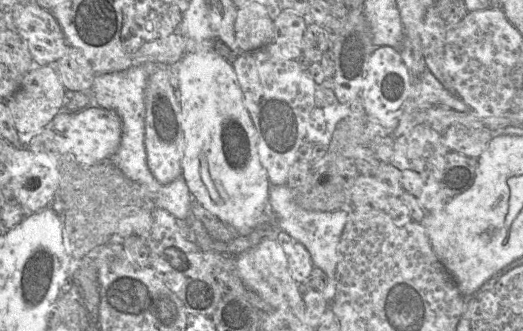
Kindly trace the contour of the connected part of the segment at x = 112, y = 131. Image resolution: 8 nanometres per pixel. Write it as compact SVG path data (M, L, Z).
M90 104L89 107L73 114L63 136L68 142L68 153L72 153L76 161L80 164L92 165L111 160L121 141L121 119L114 110Z

